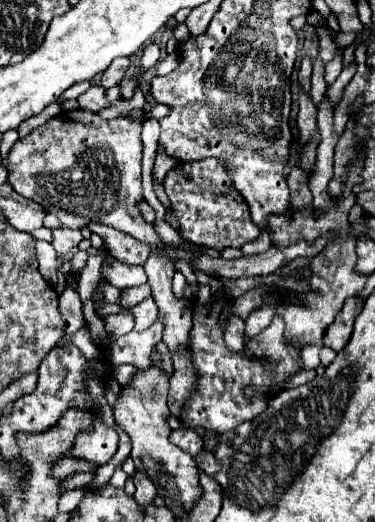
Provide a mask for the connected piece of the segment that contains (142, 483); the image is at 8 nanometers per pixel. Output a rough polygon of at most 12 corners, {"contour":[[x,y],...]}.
{"contour":[[135,472],[135,500],[153,504],[157,490],[151,480]]}

